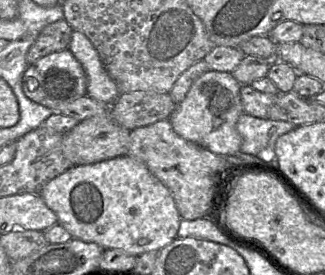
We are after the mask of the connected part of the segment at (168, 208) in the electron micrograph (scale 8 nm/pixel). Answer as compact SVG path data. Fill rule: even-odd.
M128 154L92 164L72 166L48 182L40 195L48 207L56 213L58 223L61 224L73 236L73 238L86 242L94 242L103 249L120 249L132 255L139 256L145 252L159 251L177 238L181 216L170 191L155 175L152 174L143 162Z

